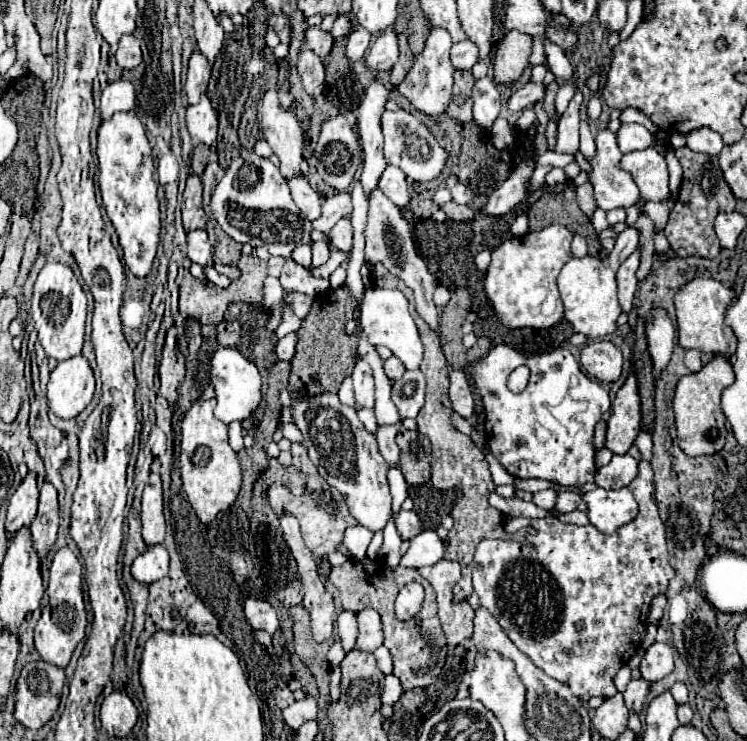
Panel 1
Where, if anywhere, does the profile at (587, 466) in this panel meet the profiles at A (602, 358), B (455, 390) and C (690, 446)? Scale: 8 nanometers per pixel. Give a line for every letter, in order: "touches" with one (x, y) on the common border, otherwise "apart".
A: touches (589, 375)
B: touches (470, 381)
C: apart

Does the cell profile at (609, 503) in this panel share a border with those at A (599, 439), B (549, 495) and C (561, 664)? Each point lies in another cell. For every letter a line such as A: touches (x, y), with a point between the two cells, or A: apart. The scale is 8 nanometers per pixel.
A: apart
B: apart
C: touches (623, 524)

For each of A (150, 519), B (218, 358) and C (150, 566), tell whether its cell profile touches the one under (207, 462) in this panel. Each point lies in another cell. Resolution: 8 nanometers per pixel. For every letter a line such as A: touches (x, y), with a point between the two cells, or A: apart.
A: apart
B: touches (216, 416)
C: apart

